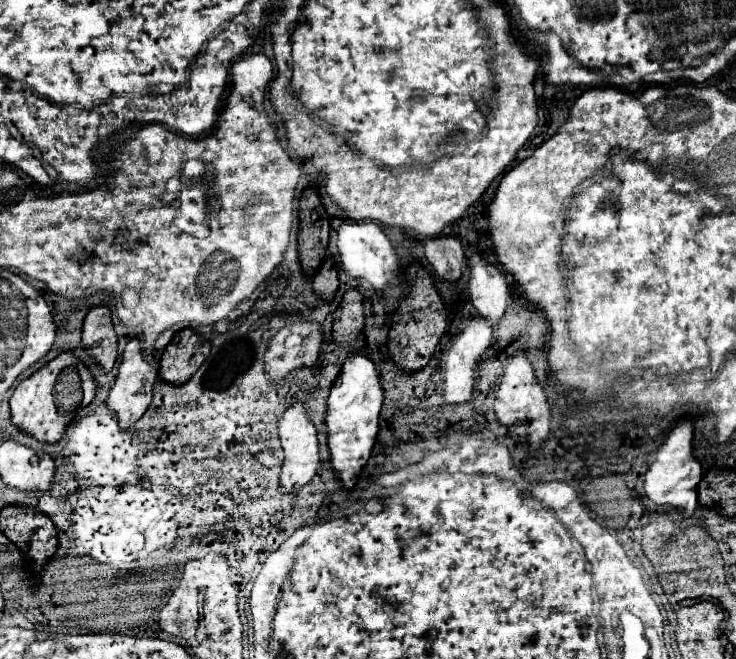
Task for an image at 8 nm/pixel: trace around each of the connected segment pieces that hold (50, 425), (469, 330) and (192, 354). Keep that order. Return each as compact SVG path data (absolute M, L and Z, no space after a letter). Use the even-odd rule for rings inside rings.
M61 353L43 369L17 385L11 397L11 421L21 433L33 435L37 441L55 445L57 441L61 441L77 411L91 403L91 399L95 397L95 389L97 385L89 369L73 353Z
M483 317L469 319L465 323L465 329L455 337L453 347L447 353L445 359L445 381L443 381L443 399L447 405L467 403L471 401L471 395L477 385L477 365L487 357L487 349L491 347L493 339L493 325L485 321Z
M183 329L165 347L159 361L159 379L171 385L183 385L209 357L211 343L203 341L195 331Z

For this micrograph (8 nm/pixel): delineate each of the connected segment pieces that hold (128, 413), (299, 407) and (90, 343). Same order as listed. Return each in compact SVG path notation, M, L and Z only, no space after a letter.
M131 339L127 343L125 353L123 353L123 361L121 361L121 367L119 367L119 373L117 373L117 379L115 379L115 385L109 391L109 397L105 401L107 403L107 409L111 409L117 415L119 427L123 431L131 429L143 417L143 413L149 409L149 405L151 405L151 391L153 391L153 383L155 381L157 381L155 363L151 363L151 361L145 359L139 339Z
M293 403L285 415L279 421L279 437L281 437L281 445L285 451L285 459L283 459L283 467L281 467L281 475L279 475L279 485L281 485L281 493L297 493L303 485L307 485L317 467L319 467L319 443L317 443L317 431L315 425L311 423L311 419L307 417L307 409L303 403Z
M93 307L87 313L81 343L105 371L113 369L117 359L117 335L113 331L109 307Z

